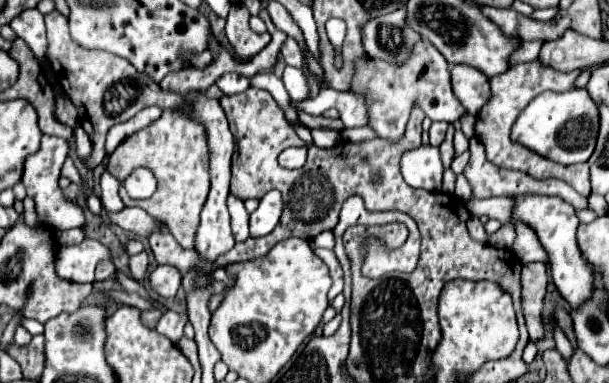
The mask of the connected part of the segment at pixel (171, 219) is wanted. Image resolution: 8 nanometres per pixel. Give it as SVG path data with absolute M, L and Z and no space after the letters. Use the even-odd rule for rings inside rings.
M163 113L157 123L127 137L109 155L107 169L117 181L121 181L119 195L127 207L141 207L149 215L161 219L183 249L193 249L195 233L199 227L199 213L209 193L207 151L209 149L205 145L205 133L201 133L201 125L193 125L193 121L189 121L189 117L181 117L181 113ZM137 167L147 167L157 179L155 195L143 201L131 199L123 187L123 181Z

